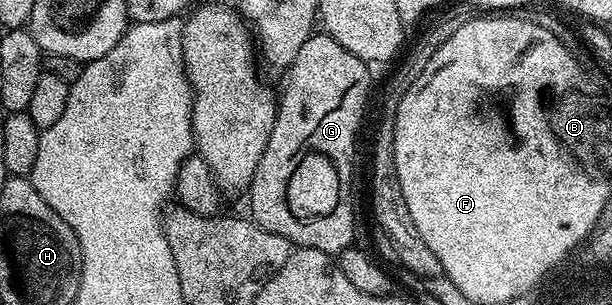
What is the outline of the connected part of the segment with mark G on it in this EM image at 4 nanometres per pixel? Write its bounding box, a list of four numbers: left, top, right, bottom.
[247,34,371,254]

